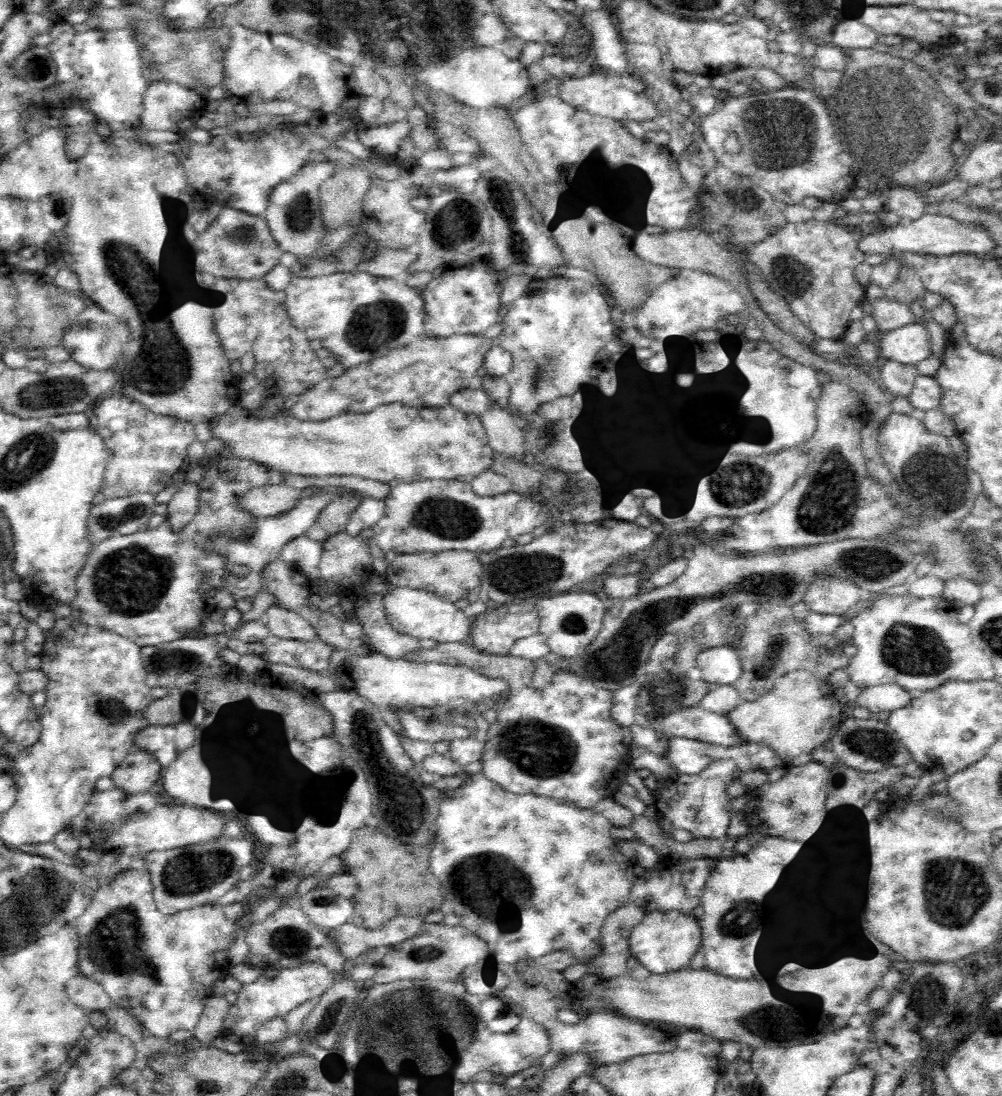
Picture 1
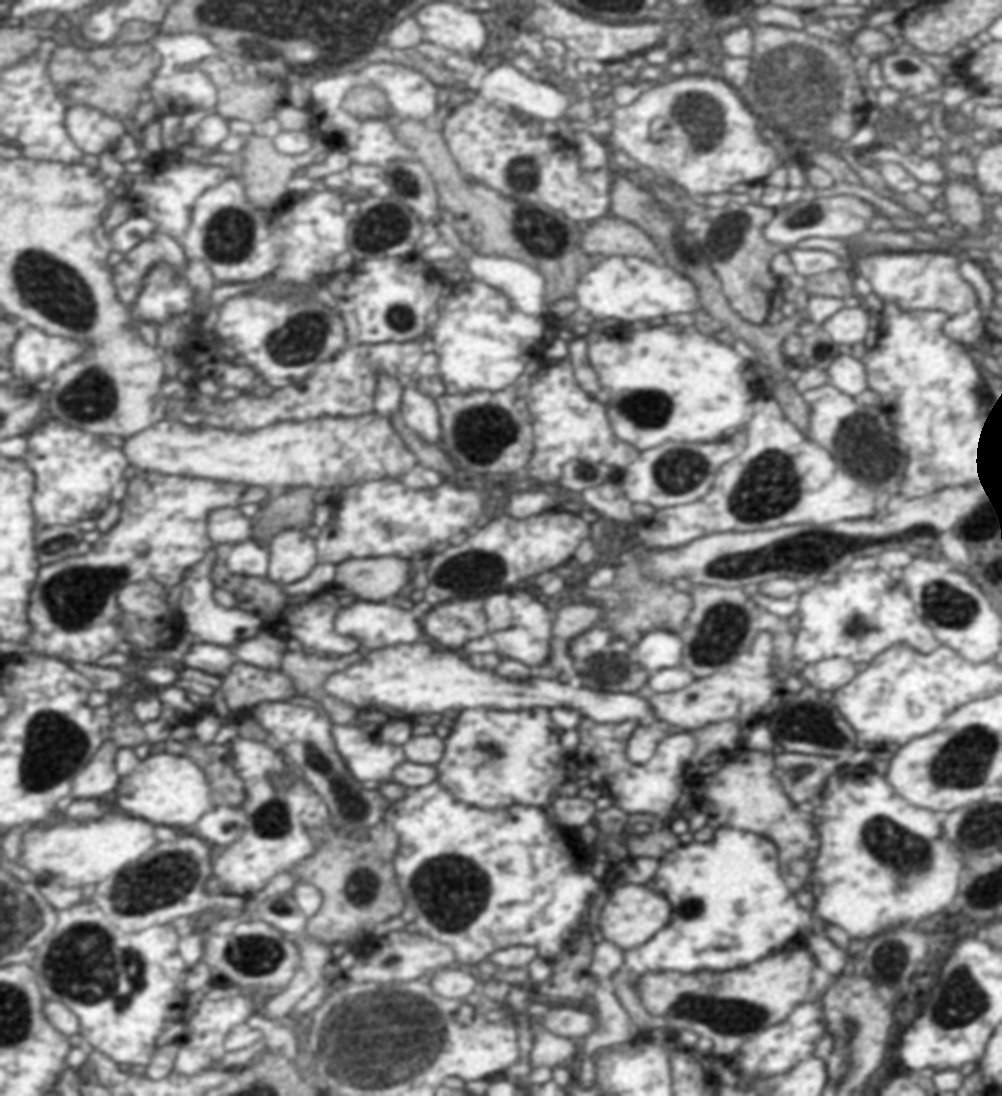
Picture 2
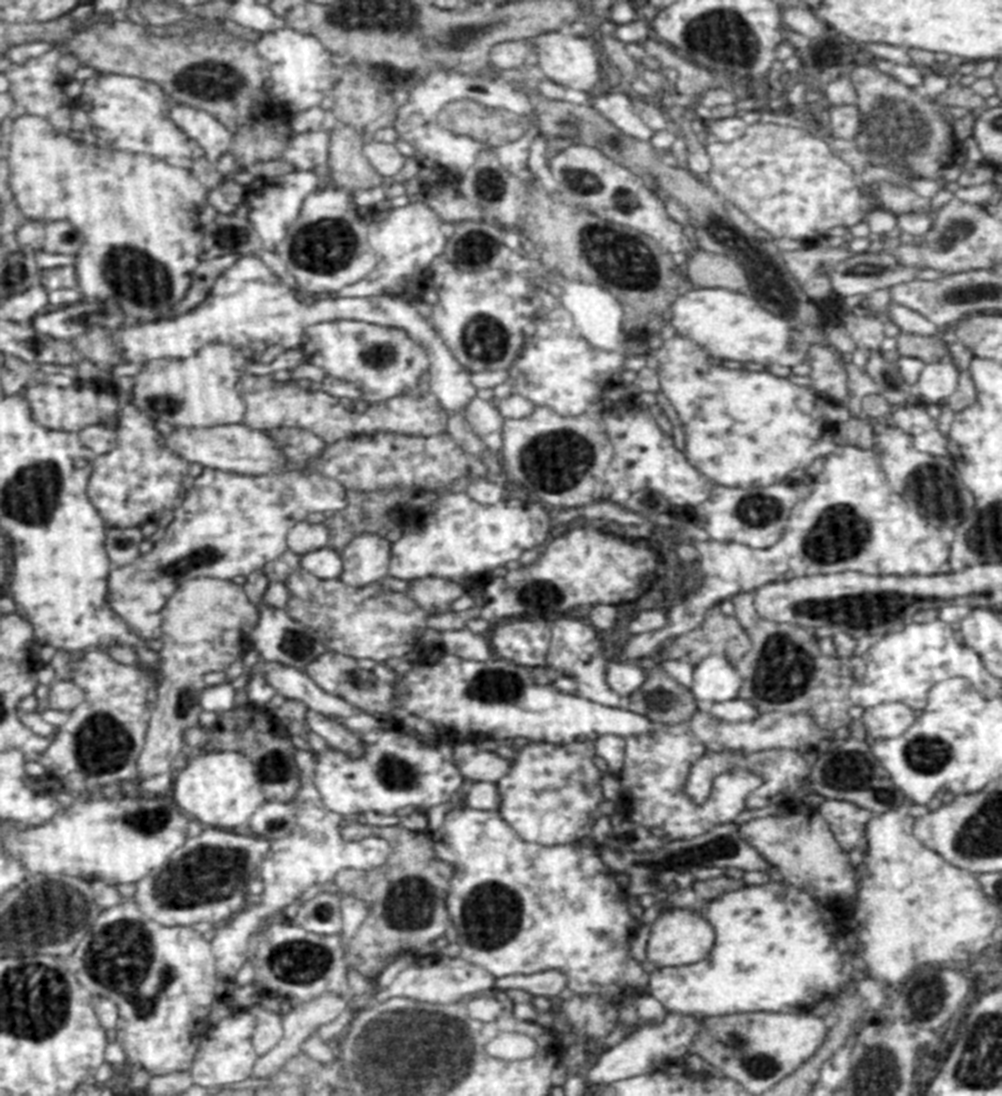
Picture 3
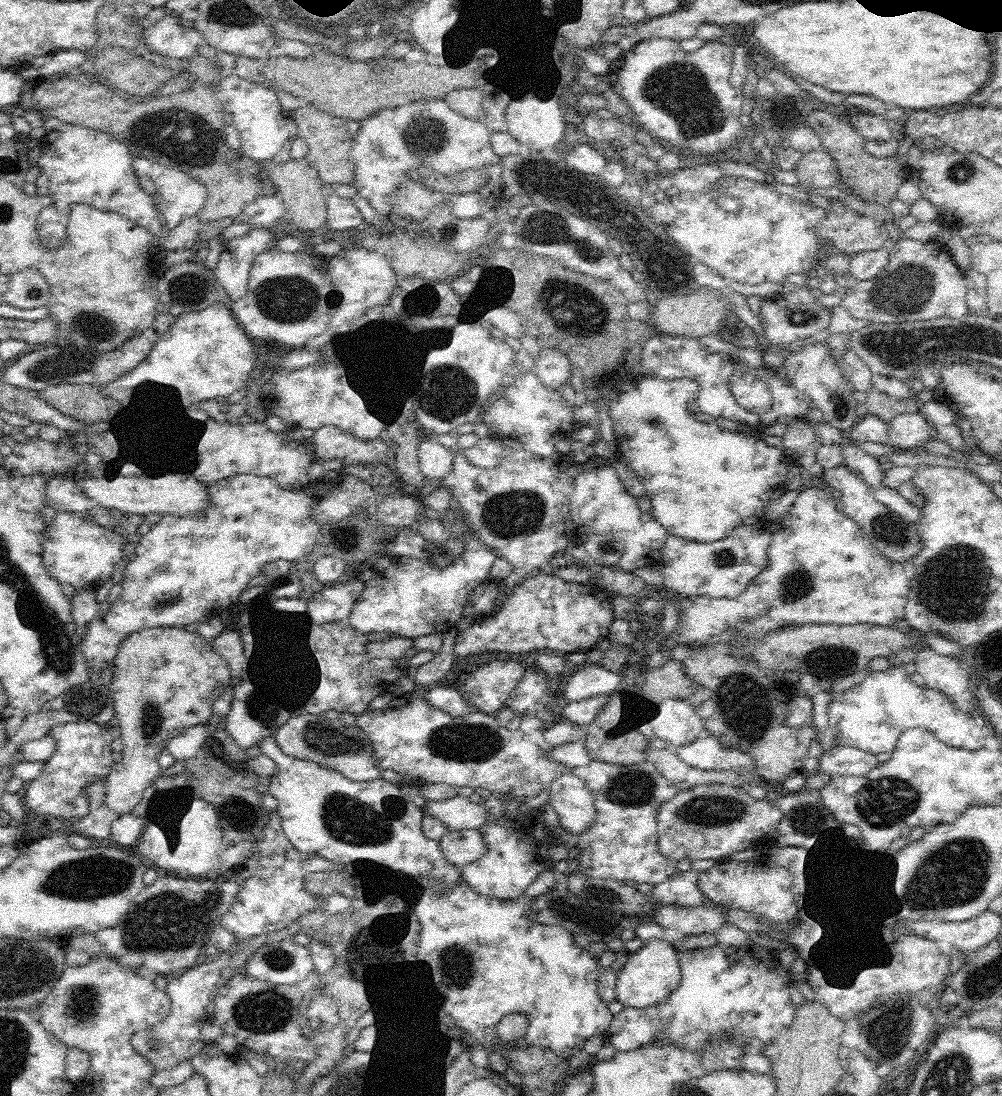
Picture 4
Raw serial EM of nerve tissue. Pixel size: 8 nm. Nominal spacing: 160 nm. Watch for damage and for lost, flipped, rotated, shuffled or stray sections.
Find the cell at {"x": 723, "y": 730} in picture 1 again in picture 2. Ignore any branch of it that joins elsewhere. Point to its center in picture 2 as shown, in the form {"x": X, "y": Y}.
{"x": 402, "y": 680}

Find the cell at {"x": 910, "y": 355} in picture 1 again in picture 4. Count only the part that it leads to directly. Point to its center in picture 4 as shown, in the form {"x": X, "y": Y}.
{"x": 908, "y": 431}

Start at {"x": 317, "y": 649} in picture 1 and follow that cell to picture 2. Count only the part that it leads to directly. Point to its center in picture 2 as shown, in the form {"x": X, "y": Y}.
{"x": 244, "y": 687}

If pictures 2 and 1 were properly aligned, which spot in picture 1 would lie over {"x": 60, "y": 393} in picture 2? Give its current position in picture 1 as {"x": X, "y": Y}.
{"x": 131, "y": 371}

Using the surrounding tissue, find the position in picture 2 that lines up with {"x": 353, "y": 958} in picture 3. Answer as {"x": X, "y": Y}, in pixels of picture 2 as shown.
{"x": 318, "y": 945}

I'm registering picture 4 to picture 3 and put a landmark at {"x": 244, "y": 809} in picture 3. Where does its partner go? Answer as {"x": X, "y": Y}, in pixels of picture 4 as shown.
{"x": 204, "y": 861}

